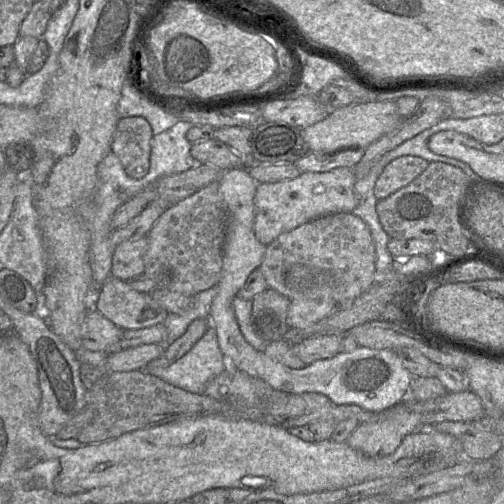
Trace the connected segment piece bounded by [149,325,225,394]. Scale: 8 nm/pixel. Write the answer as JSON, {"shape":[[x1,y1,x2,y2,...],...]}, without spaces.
{"shape":[[209,325,205,334,182,357,165,368,153,368,149,374,185,391,204,394,209,382,225,371,224,355,219,348,216,330]]}

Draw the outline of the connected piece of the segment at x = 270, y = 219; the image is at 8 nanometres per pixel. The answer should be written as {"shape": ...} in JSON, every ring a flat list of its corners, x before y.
{"shape":[[349,167,327,172,304,172,292,180,258,183,254,198,256,209,254,232,264,245,283,232,290,231,314,218,340,212,352,212,358,204,355,192,356,175]]}

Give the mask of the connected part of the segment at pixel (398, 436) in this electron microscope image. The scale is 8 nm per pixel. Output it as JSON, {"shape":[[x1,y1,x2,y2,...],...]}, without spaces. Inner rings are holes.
{"shape":[[403,400,394,407,377,413,380,415,378,420,360,424,346,440,346,443,353,449,367,456,392,454,404,437,423,427,420,415,409,408,407,400]]}

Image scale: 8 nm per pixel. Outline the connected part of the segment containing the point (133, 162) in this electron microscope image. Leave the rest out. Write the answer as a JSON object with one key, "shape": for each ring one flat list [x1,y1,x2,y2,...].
{"shape":[[144,117,119,119,111,152,119,158,126,174,131,178,139,179,146,175,153,136,152,127]]}

